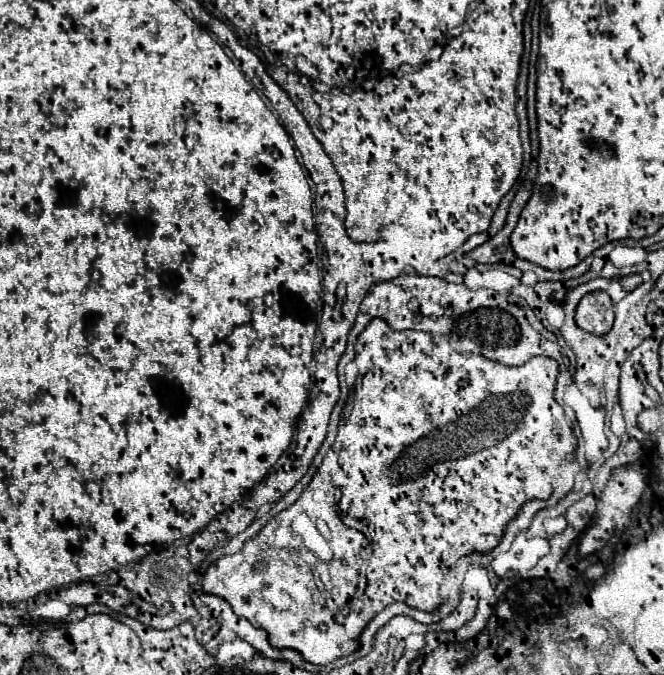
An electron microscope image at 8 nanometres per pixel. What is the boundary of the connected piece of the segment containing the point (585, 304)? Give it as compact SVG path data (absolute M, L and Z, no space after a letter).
M606 292L586 294L576 308L576 324L592 334L606 334L612 328L614 310Z

